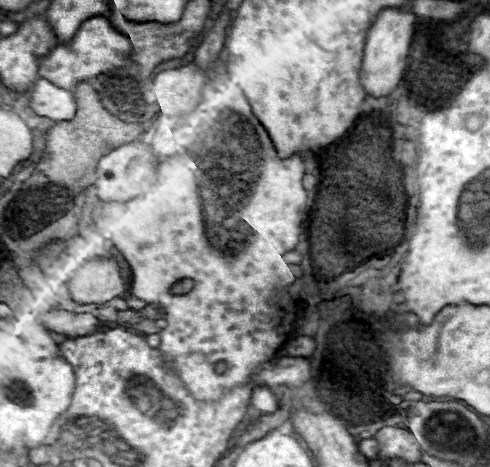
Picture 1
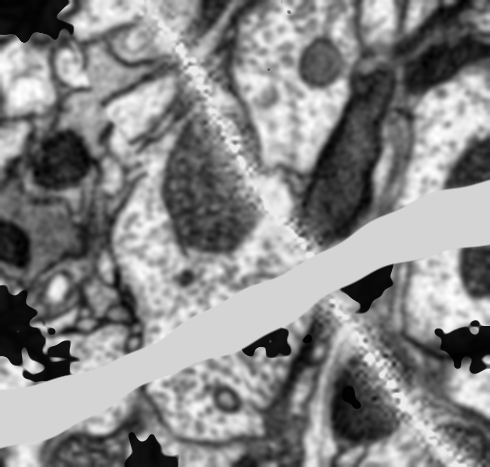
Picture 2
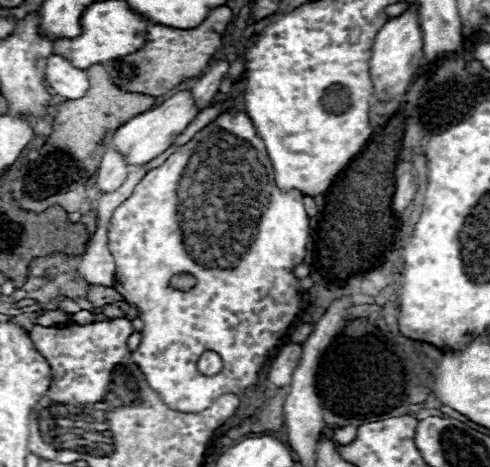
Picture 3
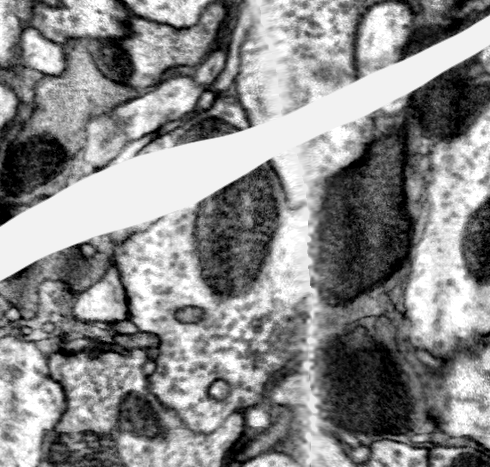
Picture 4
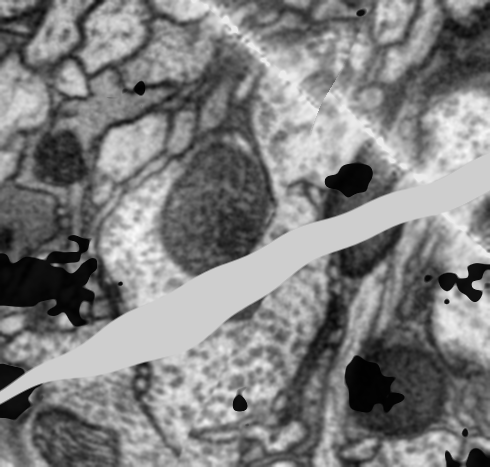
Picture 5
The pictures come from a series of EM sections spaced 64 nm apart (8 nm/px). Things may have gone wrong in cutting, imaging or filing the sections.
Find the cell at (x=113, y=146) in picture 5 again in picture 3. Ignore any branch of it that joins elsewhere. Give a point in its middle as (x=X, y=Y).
(x=143, y=138)

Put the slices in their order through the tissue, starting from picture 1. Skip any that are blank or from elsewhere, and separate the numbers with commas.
1, 4, 3, 2, 5

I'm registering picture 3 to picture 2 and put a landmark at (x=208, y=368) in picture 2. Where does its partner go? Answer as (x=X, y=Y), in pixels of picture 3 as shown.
(x=193, y=334)

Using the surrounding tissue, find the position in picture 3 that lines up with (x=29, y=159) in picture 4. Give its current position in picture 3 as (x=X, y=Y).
(x=42, y=178)

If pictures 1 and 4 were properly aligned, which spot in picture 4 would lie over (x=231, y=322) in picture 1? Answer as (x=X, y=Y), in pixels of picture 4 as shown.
(x=229, y=347)

